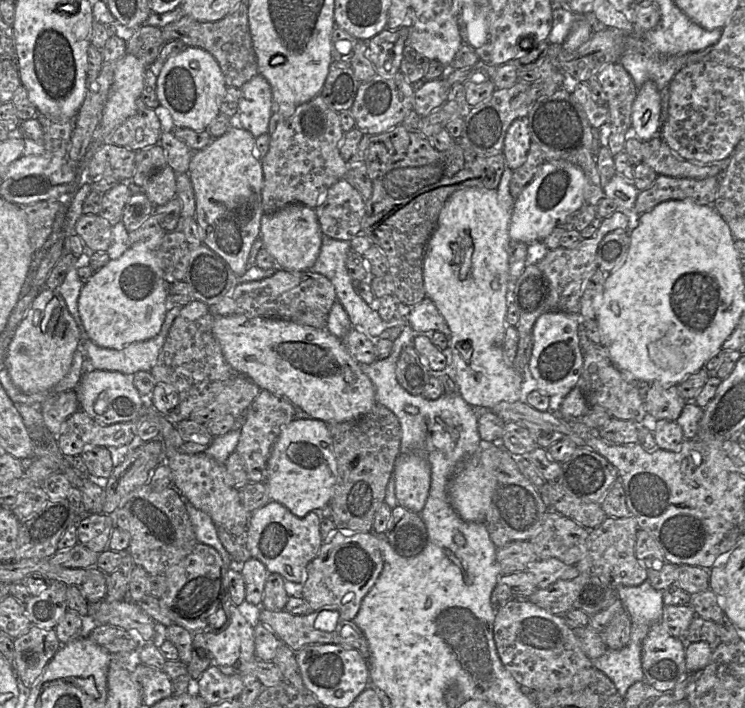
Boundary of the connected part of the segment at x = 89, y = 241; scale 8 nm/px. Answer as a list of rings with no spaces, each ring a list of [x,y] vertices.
[[[83,214],[76,223],[75,232],[89,253],[107,252],[112,244],[112,226],[99,215]]]

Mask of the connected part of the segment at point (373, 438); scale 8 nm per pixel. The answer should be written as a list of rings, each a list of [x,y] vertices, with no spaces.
[[[376,403],[370,412],[356,420],[327,425],[337,463],[337,479],[330,500],[336,530],[372,532],[375,514],[385,500],[388,482],[400,454],[399,420],[391,410]]]

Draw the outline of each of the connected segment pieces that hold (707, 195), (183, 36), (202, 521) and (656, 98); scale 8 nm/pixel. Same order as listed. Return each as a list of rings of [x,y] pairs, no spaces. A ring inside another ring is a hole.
[[[657,175],[648,189],[639,192],[633,211],[641,215],[667,200],[690,200],[697,204],[712,205],[719,184],[720,176],[699,180]]]
[[[240,2],[227,16],[213,22],[198,21],[183,15],[162,28],[165,43],[181,40],[187,46],[199,47],[209,52],[218,62],[228,87],[240,88],[255,75],[259,74],[257,57],[252,45],[248,24],[248,3]]]
[[[185,501],[185,505],[197,541],[216,549],[227,568],[232,568],[234,566],[234,561],[221,543],[217,533],[218,527],[215,525],[212,518],[187,501]]]
[[[646,81],[638,90],[632,106],[631,135],[641,141],[659,136],[662,120],[662,92],[653,81]]]

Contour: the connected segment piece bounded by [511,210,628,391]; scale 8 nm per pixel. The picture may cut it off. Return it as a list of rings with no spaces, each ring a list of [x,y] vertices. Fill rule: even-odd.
[[[619,210],[602,219],[600,227],[591,238],[582,238],[574,248],[549,249],[545,257],[537,264],[526,265],[521,275],[513,284],[513,297],[519,311],[519,321],[515,326],[519,334],[518,349],[513,364],[515,370],[525,380],[526,391],[531,386],[529,361],[531,356],[525,354],[525,349],[532,336],[532,328],[537,318],[543,313],[560,311],[568,314],[579,314],[580,299],[588,279],[598,268],[596,261],[597,248],[602,238],[616,229],[628,230],[628,218]]]

